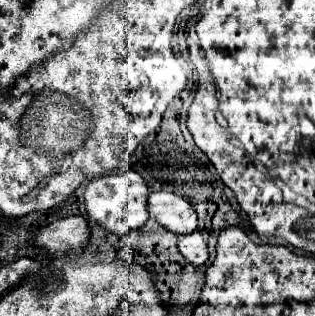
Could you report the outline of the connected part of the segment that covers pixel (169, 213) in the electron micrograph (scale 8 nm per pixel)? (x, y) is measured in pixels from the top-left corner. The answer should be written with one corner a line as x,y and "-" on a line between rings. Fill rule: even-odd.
153,192
149,196
151,216
175,234
191,234
197,230
197,214
191,202
173,192

